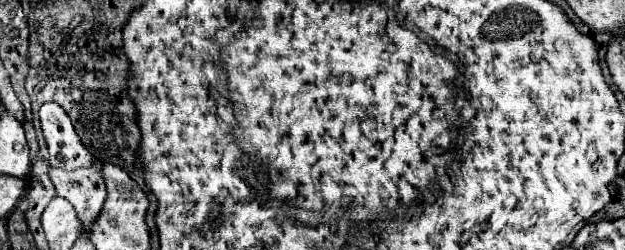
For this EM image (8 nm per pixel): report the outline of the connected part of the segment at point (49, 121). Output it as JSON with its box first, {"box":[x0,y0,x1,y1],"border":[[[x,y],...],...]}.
{"box":[38,103,90,169],"border":[[[44,103],[38,111],[42,133],[50,151],[50,165],[76,169],[90,165],[90,153],[78,139],[66,111],[56,103]]]}

